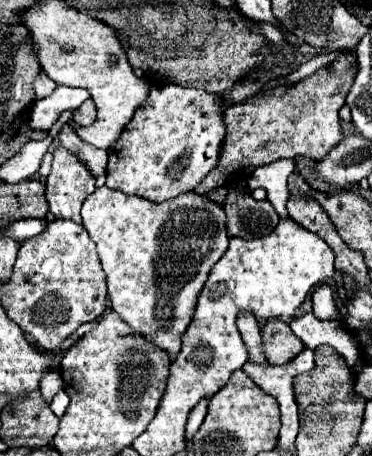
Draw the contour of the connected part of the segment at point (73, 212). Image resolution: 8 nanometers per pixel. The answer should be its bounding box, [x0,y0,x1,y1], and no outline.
[46,146,96,222]

